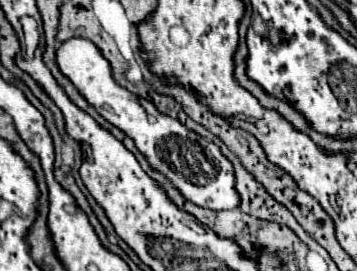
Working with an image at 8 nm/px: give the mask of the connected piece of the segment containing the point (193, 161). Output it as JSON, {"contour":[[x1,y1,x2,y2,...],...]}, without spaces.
{"contour":[[72,38,58,48,58,66,68,76,80,94,114,126,130,136,138,150,148,158,150,166,168,176,176,188,194,204,210,210,232,210,240,206,240,194,236,190,236,174,232,162,220,152,220,148,186,128,180,120,162,114,150,100,144,100,130,90,122,88,114,76,110,62,102,56,100,48,84,38]]}

